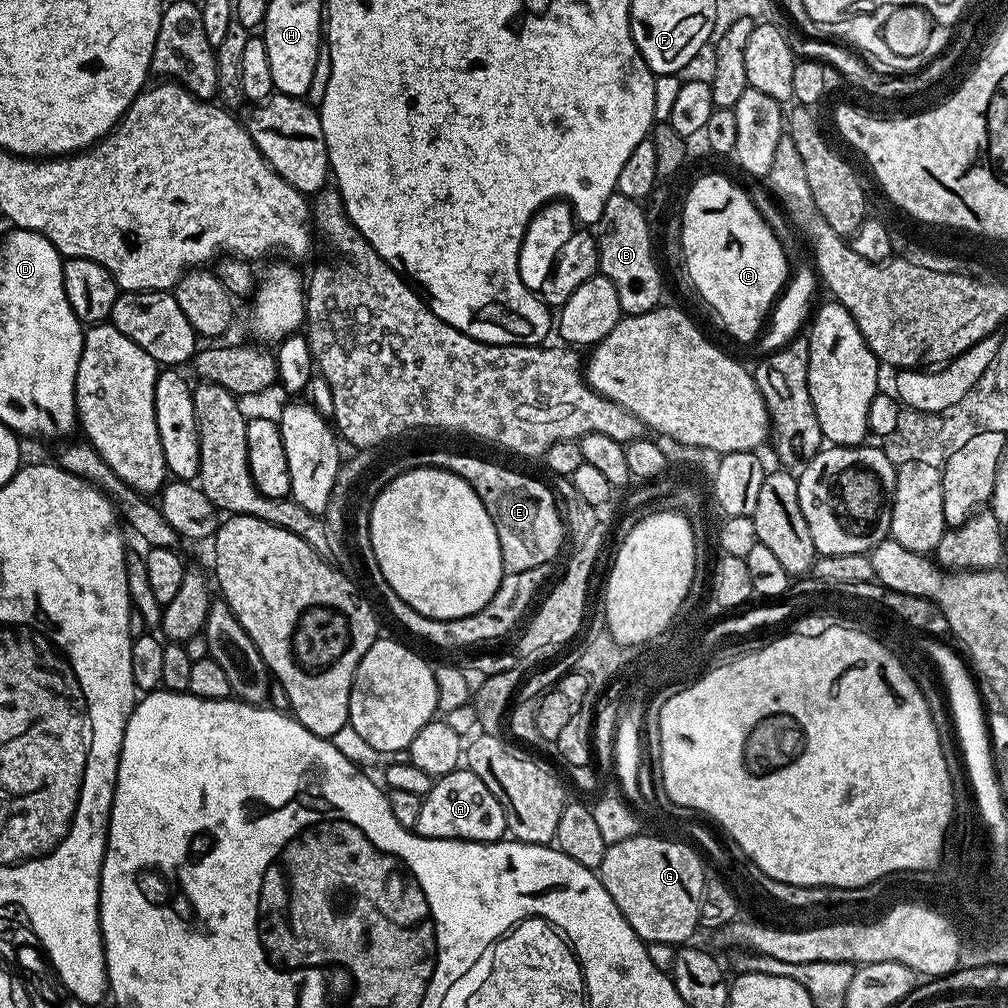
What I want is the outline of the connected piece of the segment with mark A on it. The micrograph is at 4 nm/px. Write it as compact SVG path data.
M461 766L439 777L422 798L422 811L418 813L414 831L435 840L473 840L479 844L490 844L508 832L508 823L502 802L498 802L498 798L486 790L486 782L482 782L478 774Z

